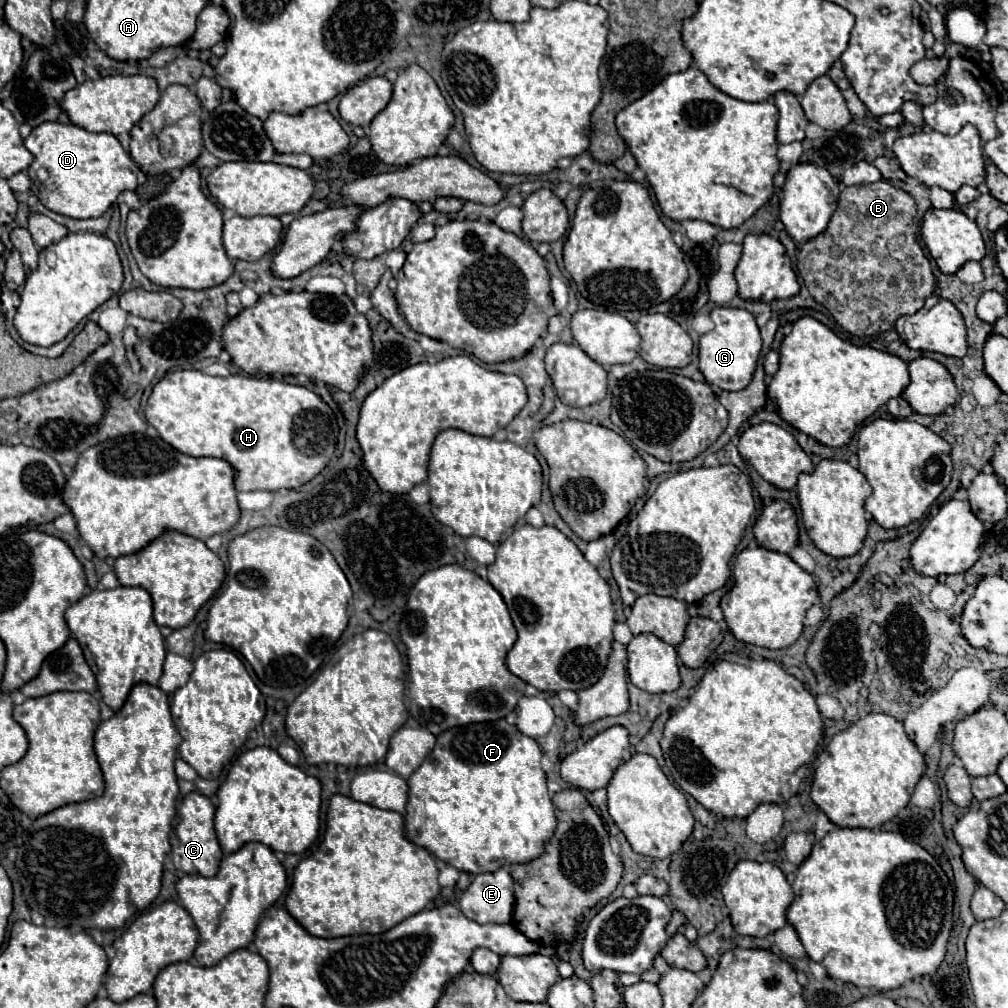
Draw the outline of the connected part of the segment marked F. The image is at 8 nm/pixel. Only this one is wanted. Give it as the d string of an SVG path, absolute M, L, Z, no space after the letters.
M505 718L495 722L479 722L457 726L441 732L433 752L407 778L407 838L427 848L439 860L453 864L469 874L479 874L481 862L499 860L501 864L525 864L545 852L545 844L555 832L555 808L547 790L545 772L541 768L539 744L519 732Z

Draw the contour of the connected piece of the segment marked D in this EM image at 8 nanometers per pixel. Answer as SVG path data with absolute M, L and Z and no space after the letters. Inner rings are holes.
M47 122L39 128L33 128L25 138L25 148L35 156L29 166L31 176L31 192L53 212L71 218L97 218L111 204L115 204L119 192L135 190L137 176L135 164L125 148L113 134L107 132L87 132L75 124ZM37 170L47 170L47 180L39 180Z

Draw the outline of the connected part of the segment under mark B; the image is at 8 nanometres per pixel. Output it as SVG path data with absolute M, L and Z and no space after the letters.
M879 180L873 184L857 184L843 188L839 206L833 212L827 230L799 246L797 270L805 280L809 294L823 304L843 330L855 336L871 336L887 332L895 326L899 316L915 314L923 308L927 296L935 292L937 280L931 270L931 262L917 242L917 204L911 194L893 184Z

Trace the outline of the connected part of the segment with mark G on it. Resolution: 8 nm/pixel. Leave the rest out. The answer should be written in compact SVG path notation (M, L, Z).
M715 306L711 310L711 320L715 322L715 328L699 340L699 370L709 384L731 392L743 390L751 382L761 354L761 334L755 316L743 308Z

